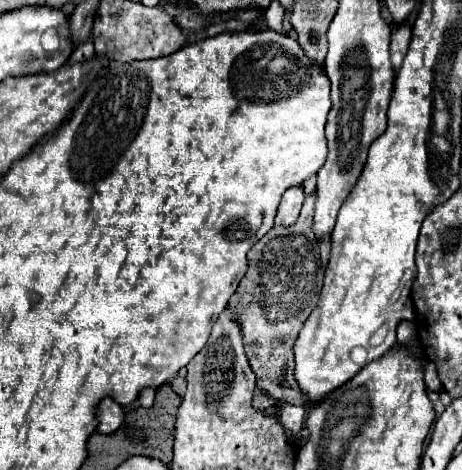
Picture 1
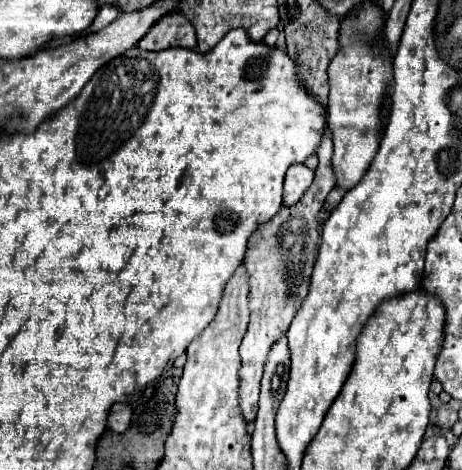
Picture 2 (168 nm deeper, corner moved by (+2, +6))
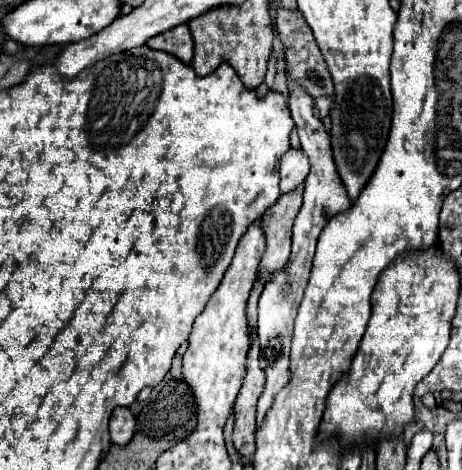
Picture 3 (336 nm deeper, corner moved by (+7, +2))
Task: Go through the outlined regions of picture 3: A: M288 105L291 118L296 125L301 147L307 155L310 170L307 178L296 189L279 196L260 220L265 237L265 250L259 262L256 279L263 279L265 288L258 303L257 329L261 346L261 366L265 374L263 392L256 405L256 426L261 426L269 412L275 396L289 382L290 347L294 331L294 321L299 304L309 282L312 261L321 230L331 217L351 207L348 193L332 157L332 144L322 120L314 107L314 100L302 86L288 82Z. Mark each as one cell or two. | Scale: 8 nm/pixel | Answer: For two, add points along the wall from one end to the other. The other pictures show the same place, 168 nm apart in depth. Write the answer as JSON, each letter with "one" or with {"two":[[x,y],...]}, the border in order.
{"A":{"two":[[303,184],[302,204],[292,225],[291,248],[288,258],[286,263],[265,285]]}}

